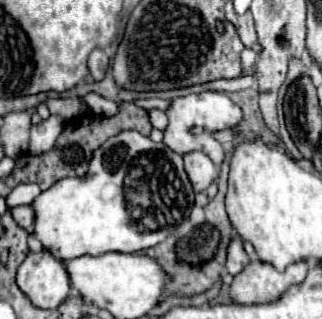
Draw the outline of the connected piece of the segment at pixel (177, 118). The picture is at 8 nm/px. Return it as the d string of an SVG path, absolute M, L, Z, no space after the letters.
M203 91L199 95L185 95L185 97L173 99L171 103L173 105L169 105L169 109L165 111L169 125L163 131L163 143L179 155L187 155L191 151L203 151L215 165L221 165L223 161L221 145L211 135L195 135L191 131L193 127L205 127L207 131L233 127L241 119L241 109L225 93L219 93L219 91Z

